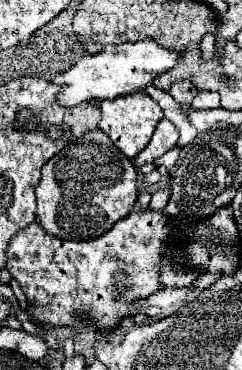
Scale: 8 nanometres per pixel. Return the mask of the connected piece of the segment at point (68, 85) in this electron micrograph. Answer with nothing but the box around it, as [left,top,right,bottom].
[49,40,179,108]

